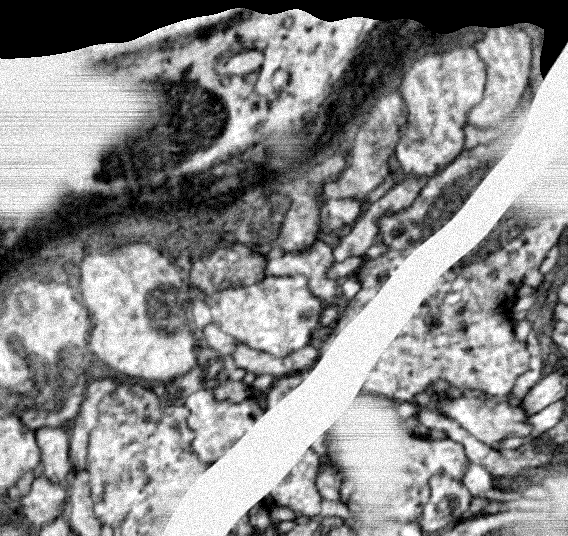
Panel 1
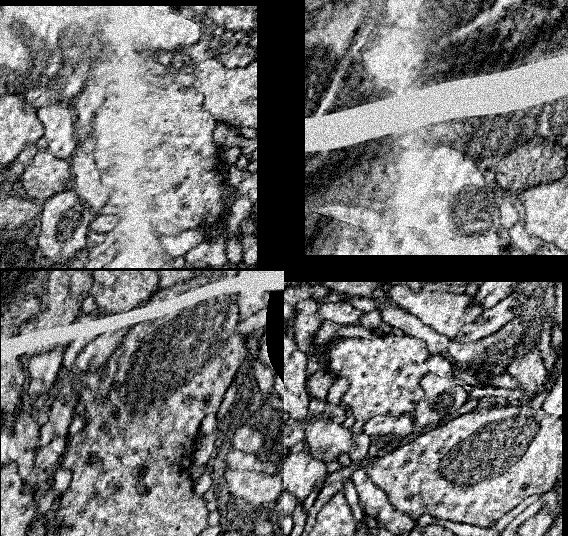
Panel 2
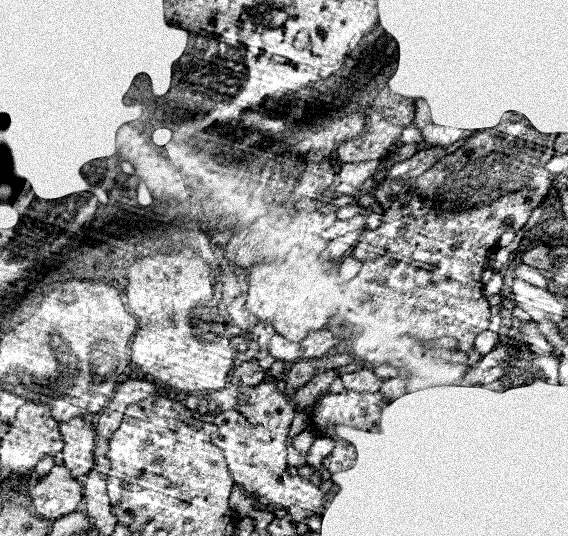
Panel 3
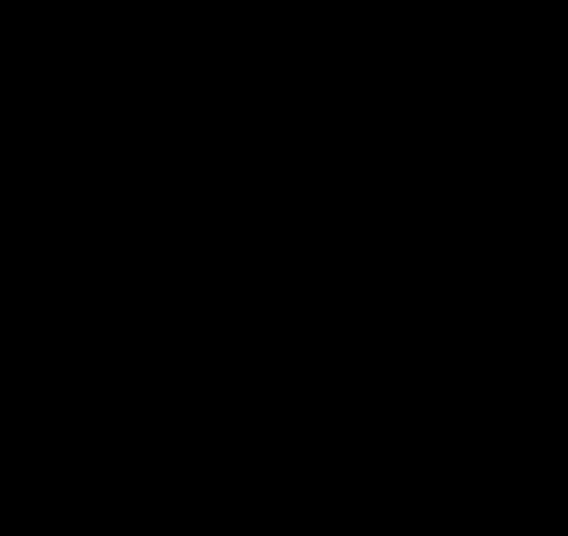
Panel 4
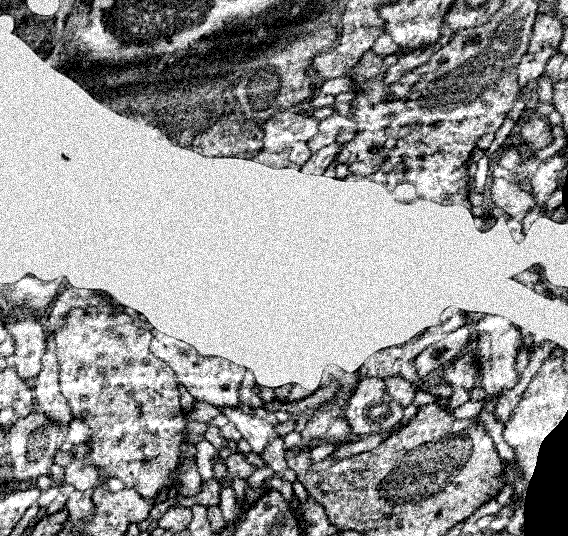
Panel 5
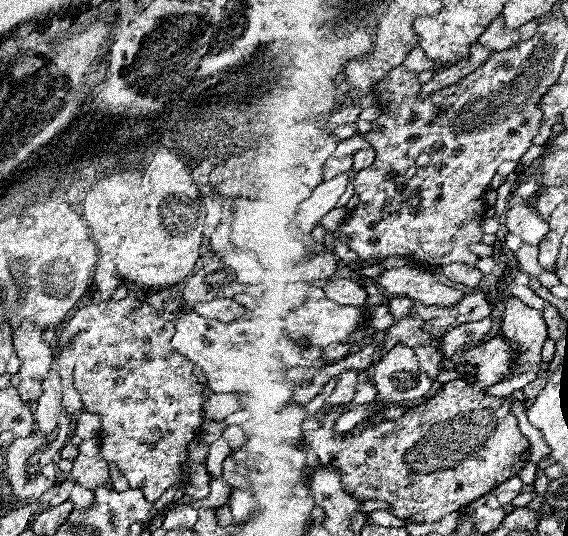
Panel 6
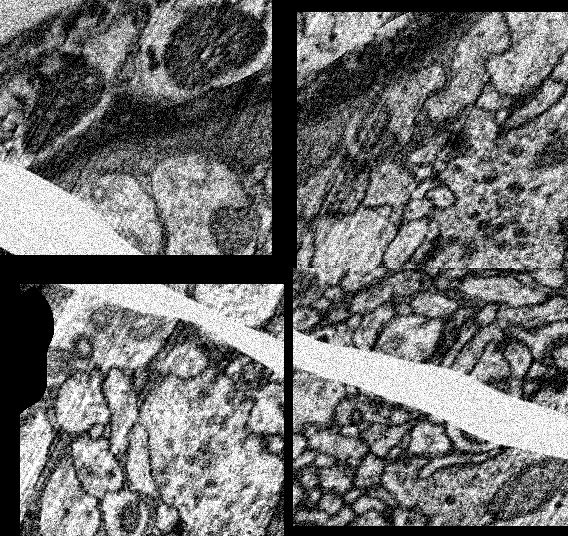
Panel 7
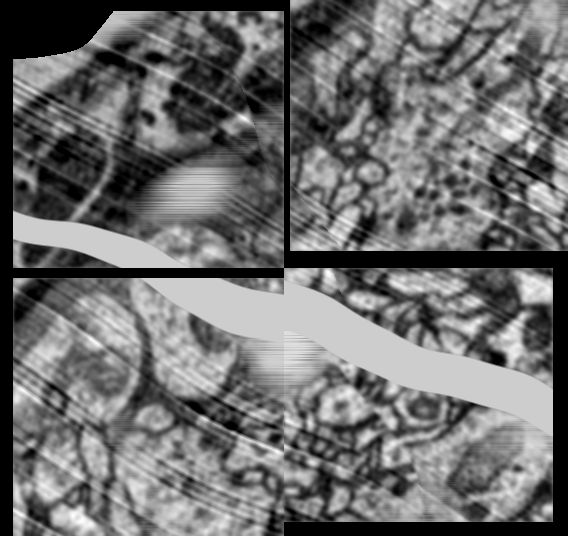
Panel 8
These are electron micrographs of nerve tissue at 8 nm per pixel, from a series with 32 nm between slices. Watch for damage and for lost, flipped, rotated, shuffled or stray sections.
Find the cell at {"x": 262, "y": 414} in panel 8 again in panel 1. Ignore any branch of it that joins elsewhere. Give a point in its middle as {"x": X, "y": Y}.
{"x": 235, "y": 392}

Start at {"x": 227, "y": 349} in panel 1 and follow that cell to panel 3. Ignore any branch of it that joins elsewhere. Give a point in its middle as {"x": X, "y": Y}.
{"x": 242, "y": 317}

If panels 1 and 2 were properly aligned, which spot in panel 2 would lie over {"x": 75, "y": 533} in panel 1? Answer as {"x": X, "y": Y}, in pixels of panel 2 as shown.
{"x": 81, "y": 204}

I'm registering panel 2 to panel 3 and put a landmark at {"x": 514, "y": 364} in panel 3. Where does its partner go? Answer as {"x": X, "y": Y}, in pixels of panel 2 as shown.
{"x": 511, "y": 288}

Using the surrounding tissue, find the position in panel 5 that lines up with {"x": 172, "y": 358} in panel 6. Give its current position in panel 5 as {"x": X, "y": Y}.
{"x": 151, "y": 365}

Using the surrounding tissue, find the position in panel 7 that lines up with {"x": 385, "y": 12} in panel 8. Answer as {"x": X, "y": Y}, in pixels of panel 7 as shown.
{"x": 469, "y": 49}

